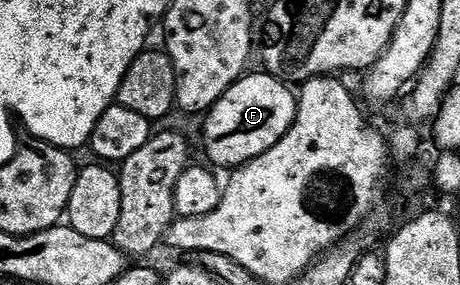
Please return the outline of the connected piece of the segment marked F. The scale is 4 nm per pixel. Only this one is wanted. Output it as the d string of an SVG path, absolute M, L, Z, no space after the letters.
M250 72L242 76L205 115L202 140L209 160L220 168L235 170L244 167L256 157L264 156L288 133L290 126L296 120L297 99L297 95L289 85L267 72L261 74Z

